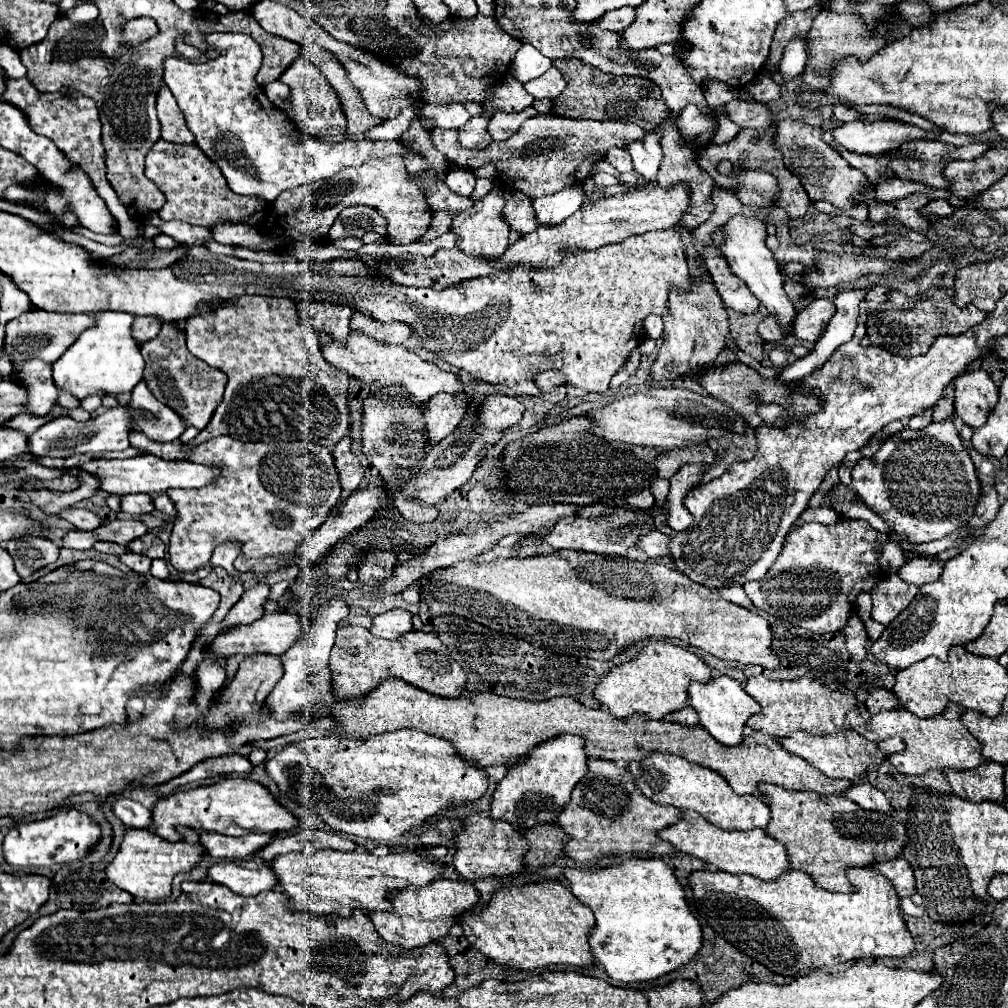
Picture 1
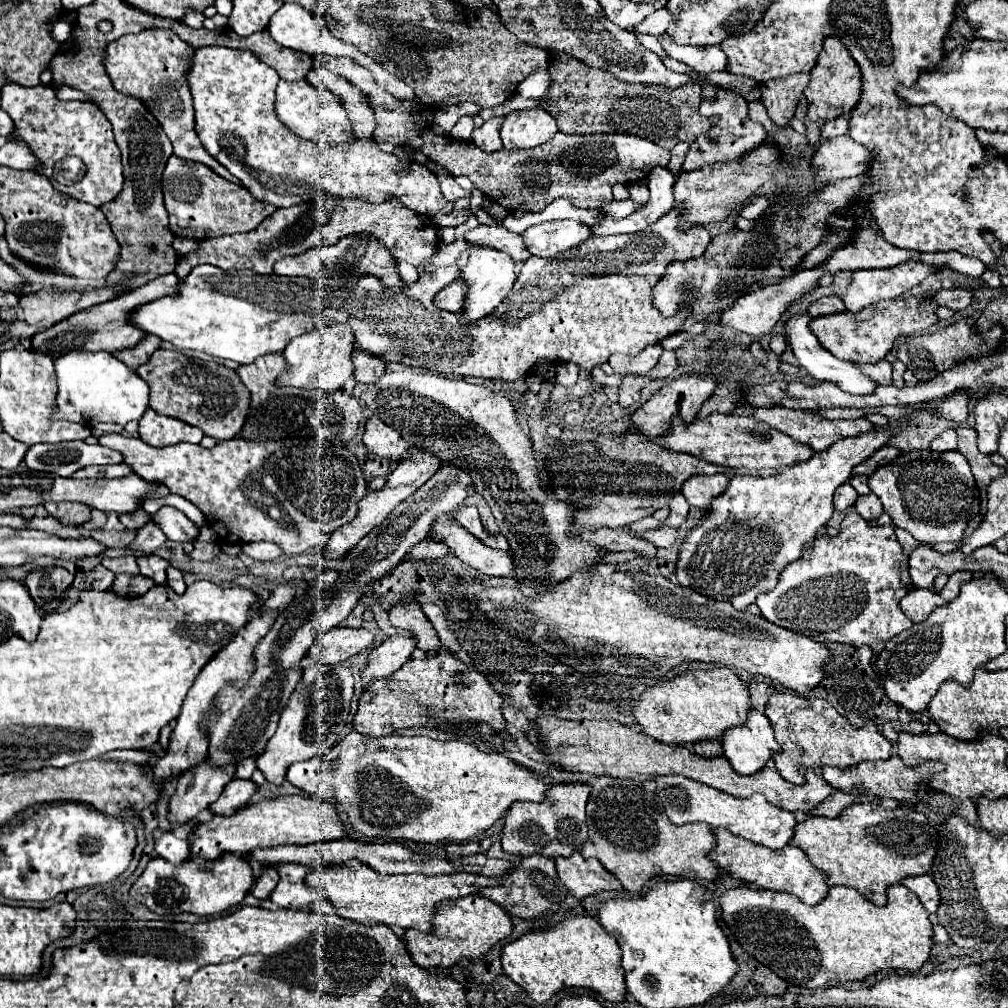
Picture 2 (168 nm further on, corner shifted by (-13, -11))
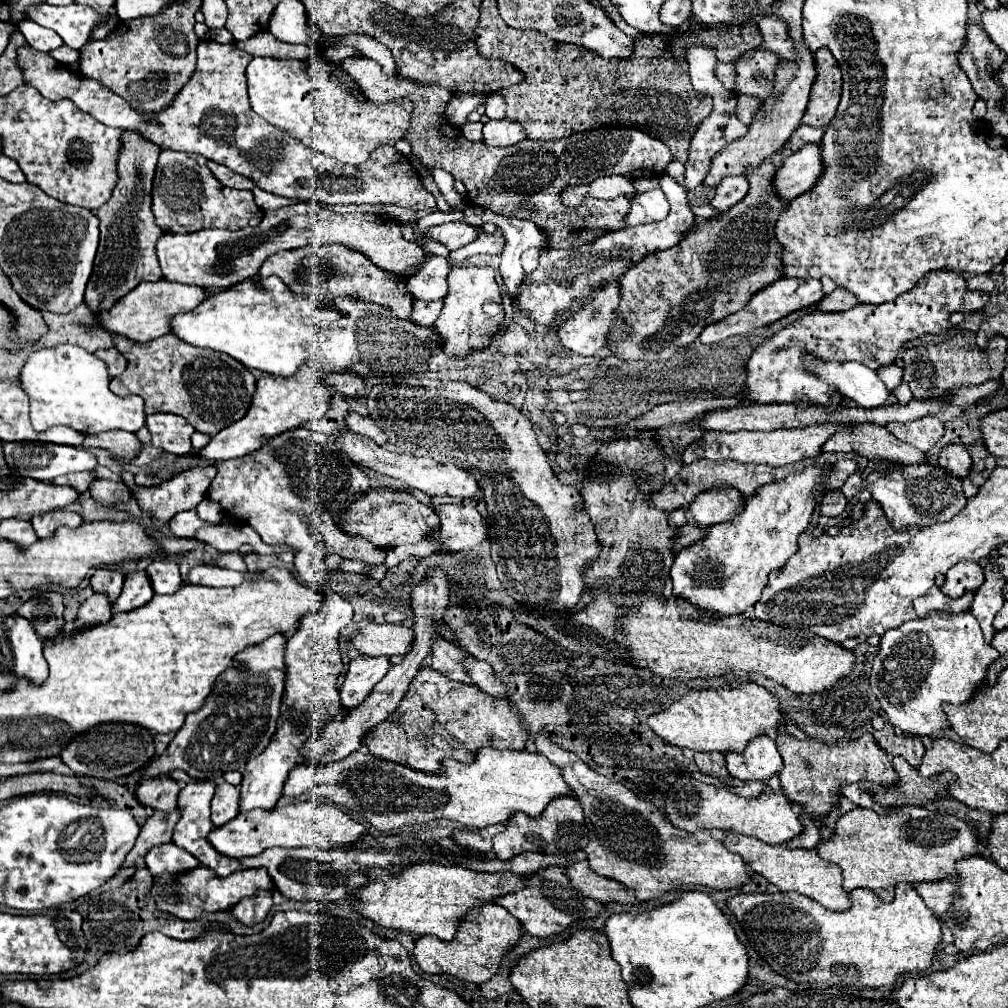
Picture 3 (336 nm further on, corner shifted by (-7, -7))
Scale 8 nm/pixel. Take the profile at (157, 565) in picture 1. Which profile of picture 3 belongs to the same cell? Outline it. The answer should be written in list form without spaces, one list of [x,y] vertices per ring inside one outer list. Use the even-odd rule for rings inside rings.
[[[169,557],[153,561],[147,567],[147,575],[151,575],[151,585],[155,587],[155,593],[175,593],[183,585],[179,565]]]

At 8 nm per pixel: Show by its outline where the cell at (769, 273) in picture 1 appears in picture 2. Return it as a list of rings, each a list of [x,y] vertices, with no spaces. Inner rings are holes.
[[[795,315],[791,317],[787,323],[785,323],[785,333],[791,341],[791,349],[797,357],[797,361],[801,363],[803,369],[807,369],[807,373],[815,379],[815,381],[829,381],[829,383],[835,383],[841,391],[849,393],[849,395],[871,395],[877,387],[877,383],[869,377],[869,375],[863,375],[853,363],[849,361],[841,361],[837,357],[833,357],[829,351],[825,351],[821,347],[821,343],[817,341],[817,337],[809,331],[809,321],[811,317],[809,315]]]

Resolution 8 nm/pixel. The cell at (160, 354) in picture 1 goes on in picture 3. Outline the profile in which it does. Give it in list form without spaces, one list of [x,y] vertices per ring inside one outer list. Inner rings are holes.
[[[171,333],[147,343],[119,337],[117,349],[127,357],[129,365],[121,377],[111,381],[111,389],[117,391],[117,395],[141,395],[147,415],[155,411],[175,413],[185,417],[197,431],[213,437],[247,413],[245,409],[255,391],[255,377],[229,355],[191,347]]]

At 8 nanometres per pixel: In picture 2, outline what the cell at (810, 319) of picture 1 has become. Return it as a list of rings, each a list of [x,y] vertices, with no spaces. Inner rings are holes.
[[[933,295],[881,301],[881,303],[865,307],[857,313],[845,311],[845,313],[815,317],[809,323],[809,329],[819,339],[819,343],[827,351],[831,351],[837,359],[851,361],[851,363],[877,363],[877,361],[885,359],[885,355],[893,347],[893,341],[899,335],[917,335],[917,333],[925,331],[927,327],[935,325],[939,321],[935,315],[937,307],[939,305],[933,301]]]

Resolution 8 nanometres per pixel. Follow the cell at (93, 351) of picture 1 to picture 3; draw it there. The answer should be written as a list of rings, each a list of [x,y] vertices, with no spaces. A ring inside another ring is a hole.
[[[57,345],[35,351],[21,369],[21,383],[31,399],[31,423],[45,431],[53,425],[69,425],[81,433],[99,433],[109,429],[137,431],[145,425],[143,399],[139,395],[119,397],[109,389],[111,377],[107,363],[75,345]]]

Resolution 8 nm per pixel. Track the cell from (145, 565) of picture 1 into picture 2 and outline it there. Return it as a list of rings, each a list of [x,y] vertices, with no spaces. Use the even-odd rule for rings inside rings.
[[[117,575],[111,589],[115,595],[125,595],[125,597],[137,597],[145,595],[153,587],[151,579],[145,579],[141,575]]]

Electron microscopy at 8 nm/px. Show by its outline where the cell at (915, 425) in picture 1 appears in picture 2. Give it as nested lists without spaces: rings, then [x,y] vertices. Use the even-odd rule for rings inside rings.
[[[947,429],[941,437],[937,437],[931,443],[931,449],[933,451],[953,451],[953,449],[957,449],[957,433],[953,429]]]

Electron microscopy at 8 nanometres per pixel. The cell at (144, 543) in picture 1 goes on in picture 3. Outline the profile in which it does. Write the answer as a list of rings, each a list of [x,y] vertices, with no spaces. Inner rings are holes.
[[[145,569],[133,571],[125,577],[123,591],[121,591],[121,595],[117,597],[117,603],[115,603],[115,613],[141,607],[147,601],[151,601],[151,597],[153,597],[153,587],[151,587],[151,579],[149,579],[147,571]]]

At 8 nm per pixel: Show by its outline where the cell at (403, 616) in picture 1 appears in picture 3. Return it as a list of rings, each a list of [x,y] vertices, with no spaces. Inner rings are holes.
[[[359,655],[349,663],[345,681],[339,689],[341,693],[341,703],[347,709],[359,707],[363,699],[371,693],[371,689],[383,679],[383,675],[389,671],[391,663],[387,657],[367,657]]]

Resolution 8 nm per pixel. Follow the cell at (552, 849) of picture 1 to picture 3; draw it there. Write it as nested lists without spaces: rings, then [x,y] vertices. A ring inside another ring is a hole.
[[[575,861],[571,865],[565,867],[565,877],[569,879],[569,883],[583,893],[585,897],[591,897],[595,901],[617,901],[617,903],[637,903],[635,893],[621,885],[615,879],[609,877],[599,877],[595,871],[587,869],[587,861]]]

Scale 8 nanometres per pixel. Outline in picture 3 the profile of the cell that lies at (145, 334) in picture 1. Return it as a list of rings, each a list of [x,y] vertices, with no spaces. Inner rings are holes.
[[[99,349],[95,355],[109,365],[111,377],[119,377],[127,369],[127,359],[119,353],[119,349]]]

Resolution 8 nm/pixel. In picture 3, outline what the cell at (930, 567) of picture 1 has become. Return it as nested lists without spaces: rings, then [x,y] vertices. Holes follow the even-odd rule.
[[[957,563],[947,571],[941,591],[947,597],[961,597],[965,593],[975,593],[983,585],[983,569],[977,563]]]

